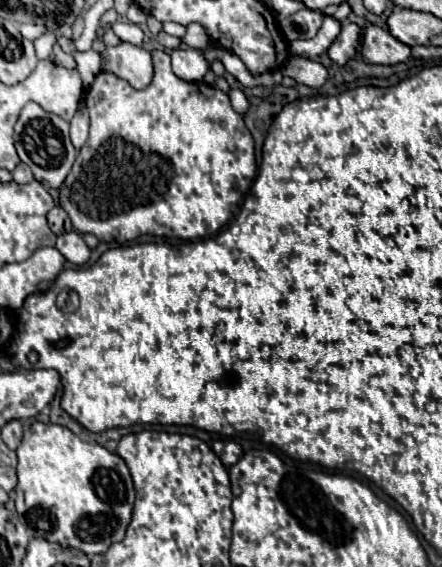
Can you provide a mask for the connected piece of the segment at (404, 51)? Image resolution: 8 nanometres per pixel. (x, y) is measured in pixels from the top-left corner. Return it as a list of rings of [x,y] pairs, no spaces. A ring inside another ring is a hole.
[[[367,25],[361,47],[365,61],[377,65],[395,65],[411,55],[411,49],[405,43],[397,41],[389,31],[375,25]]]

